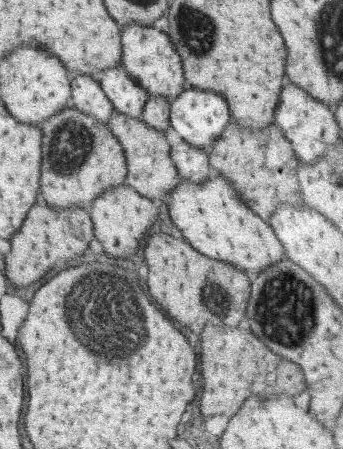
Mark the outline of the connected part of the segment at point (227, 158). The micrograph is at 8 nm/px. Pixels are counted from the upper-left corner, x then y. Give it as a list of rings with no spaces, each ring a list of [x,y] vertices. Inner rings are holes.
[[[230,123],[225,132],[216,140],[209,152],[208,163],[226,176],[235,190],[243,198],[244,203],[263,220],[271,218],[275,206],[287,204],[301,204],[299,196],[299,180],[297,180],[297,158],[289,144],[289,140],[281,134],[279,128],[269,126],[263,132],[249,132],[243,130],[237,123]]]

